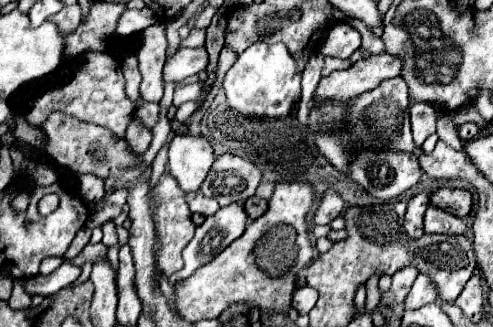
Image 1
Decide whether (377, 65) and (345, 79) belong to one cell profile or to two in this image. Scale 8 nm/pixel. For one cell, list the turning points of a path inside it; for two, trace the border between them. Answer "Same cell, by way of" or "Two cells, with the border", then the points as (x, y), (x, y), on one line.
Same cell, by way of (361, 74)

